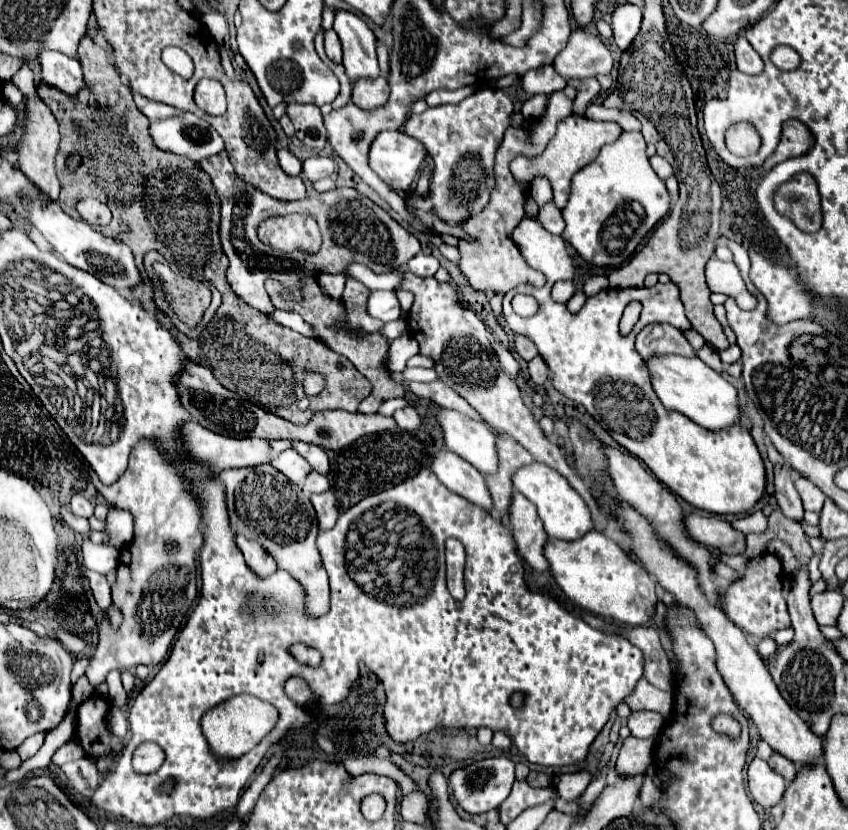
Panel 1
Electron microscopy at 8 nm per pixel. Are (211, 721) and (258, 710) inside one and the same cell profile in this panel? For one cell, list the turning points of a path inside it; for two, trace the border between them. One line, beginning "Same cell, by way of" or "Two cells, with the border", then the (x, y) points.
Same cell, by way of (225, 721)

